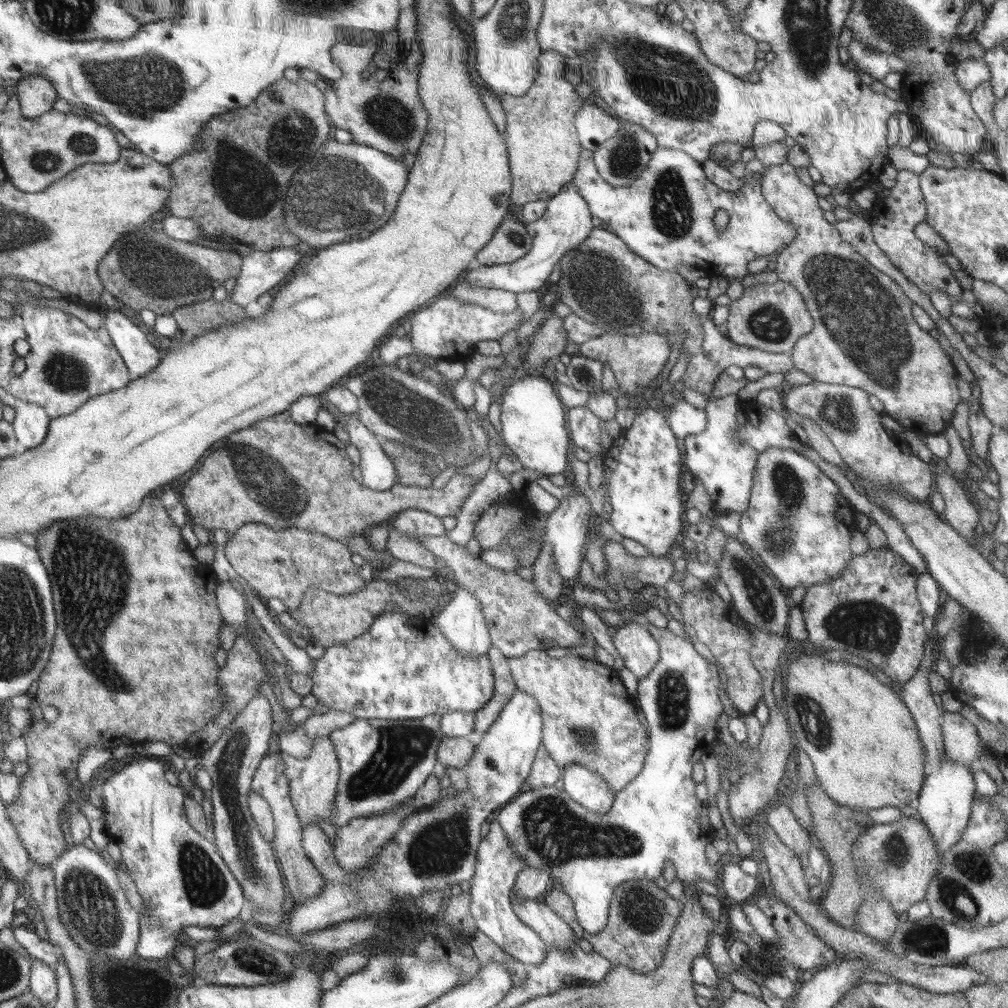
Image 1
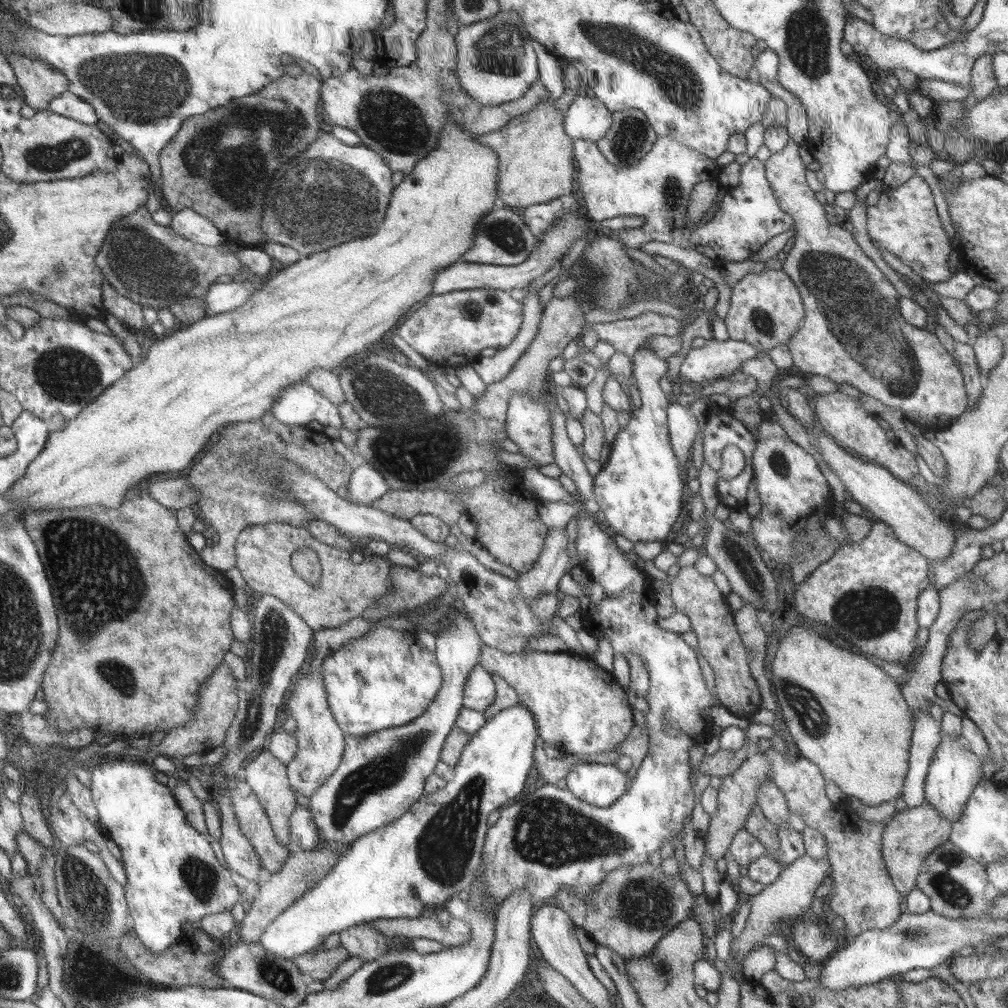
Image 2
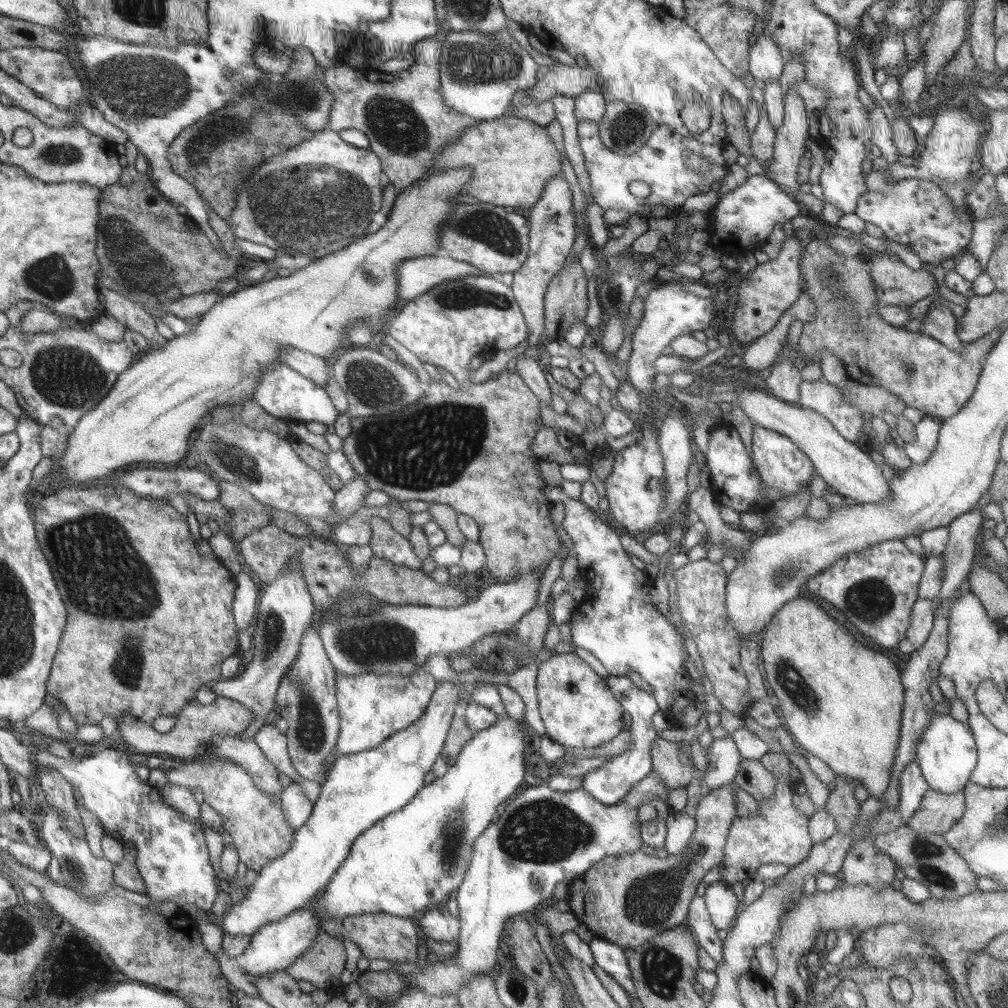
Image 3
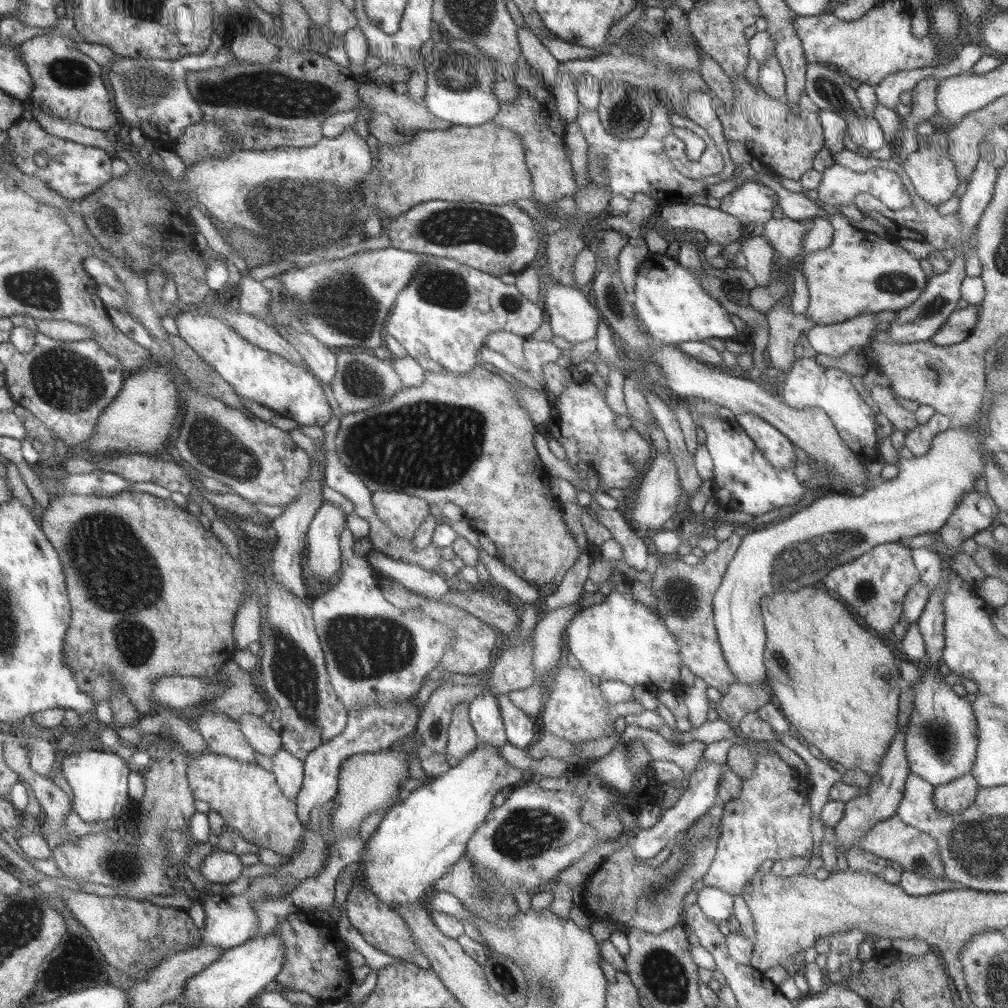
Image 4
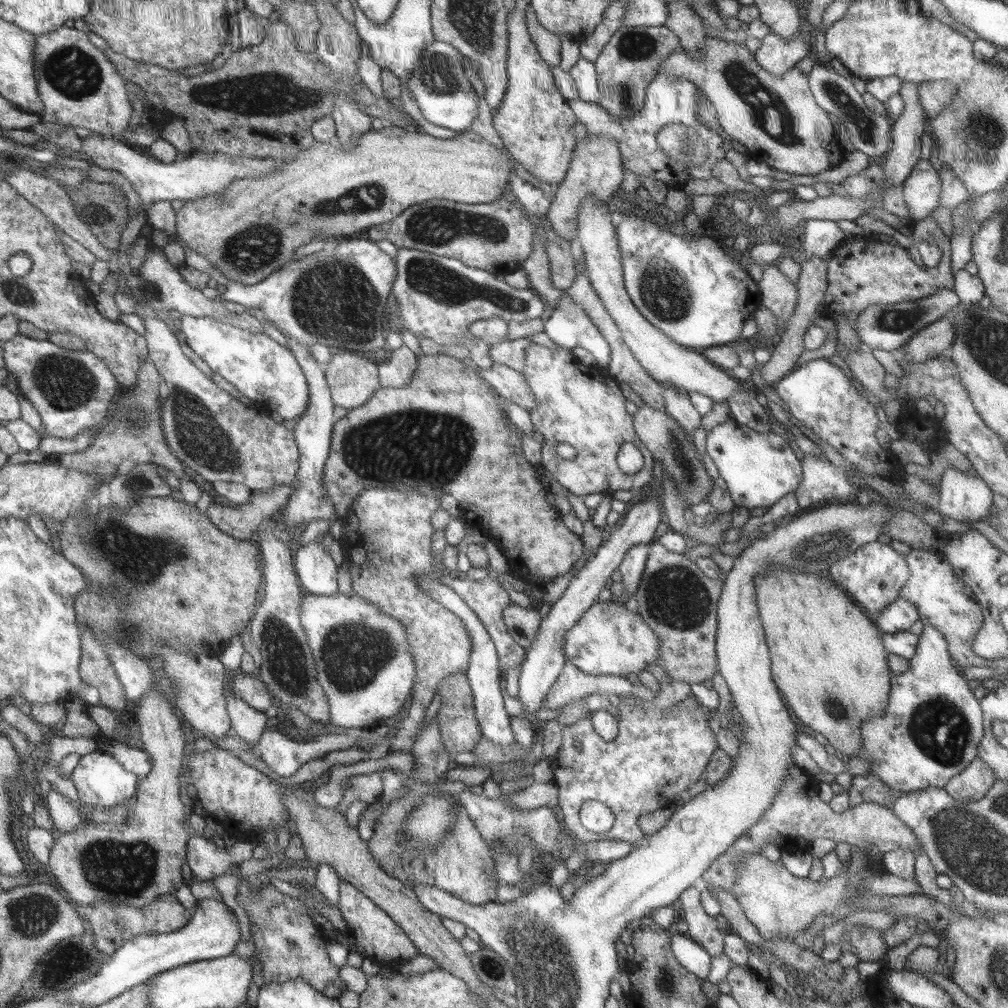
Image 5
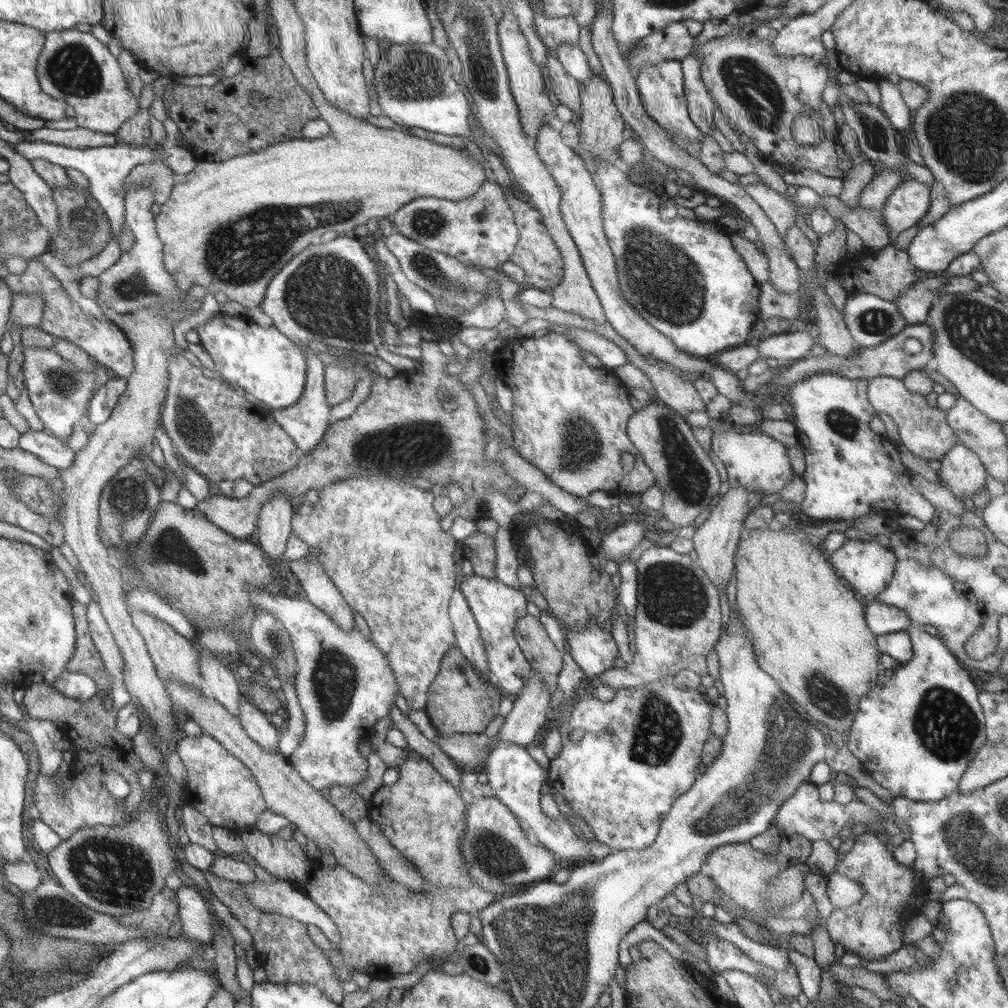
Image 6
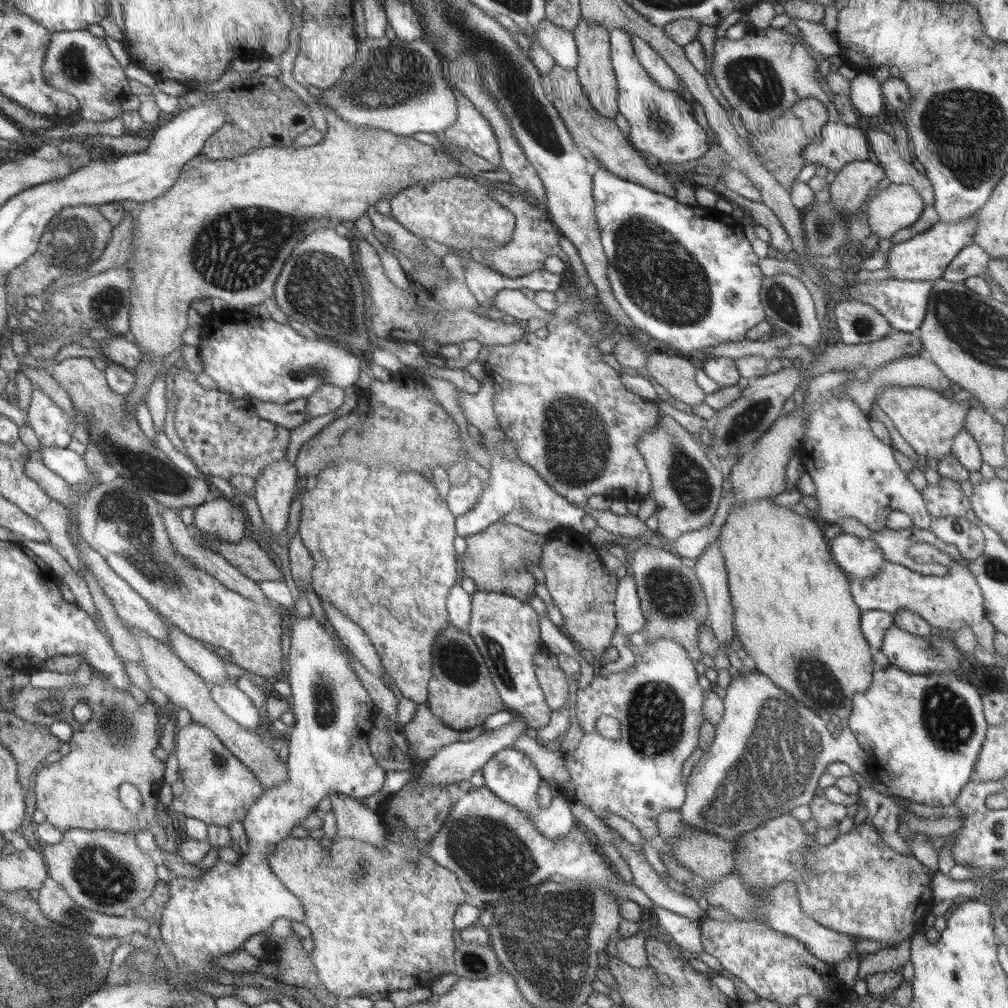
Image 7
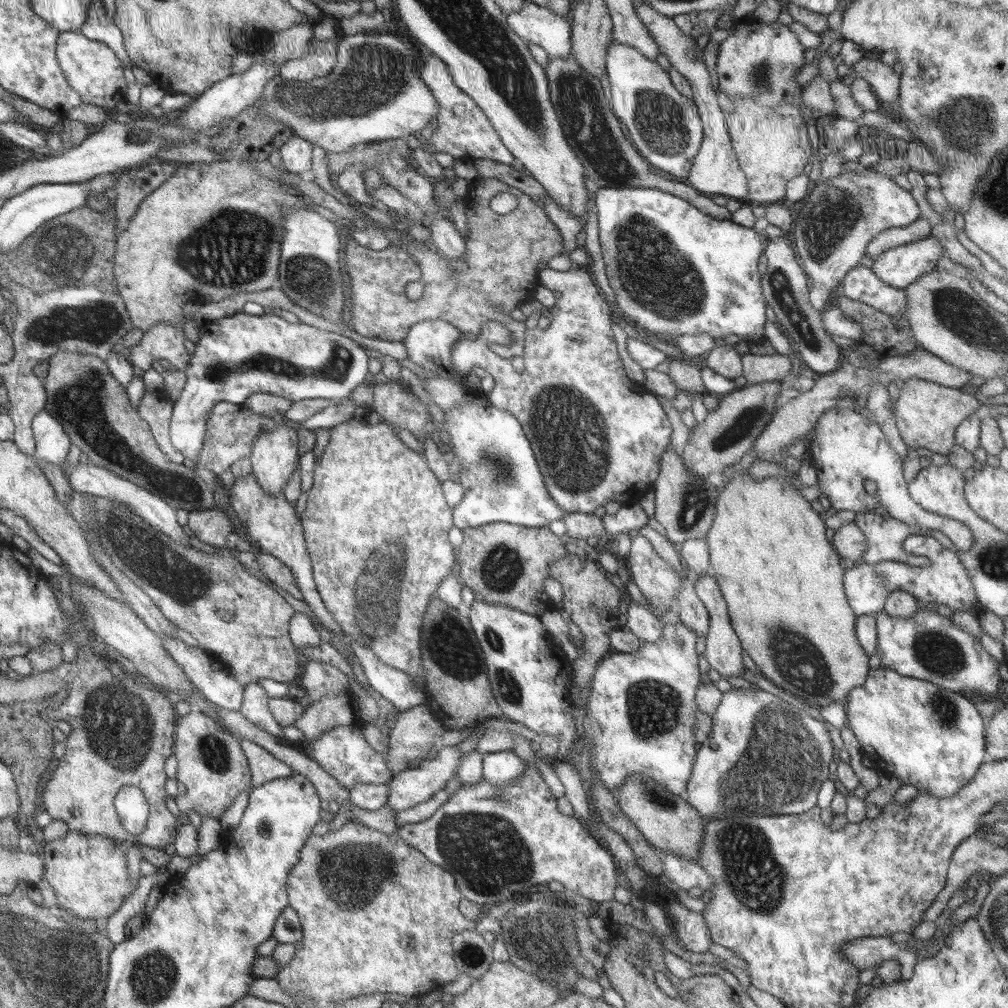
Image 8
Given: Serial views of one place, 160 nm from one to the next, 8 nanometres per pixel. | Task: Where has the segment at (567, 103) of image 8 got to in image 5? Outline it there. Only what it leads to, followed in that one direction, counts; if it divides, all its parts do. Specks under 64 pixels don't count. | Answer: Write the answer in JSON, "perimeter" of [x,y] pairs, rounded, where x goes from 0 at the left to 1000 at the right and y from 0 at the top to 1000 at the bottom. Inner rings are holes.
{"perimeter":[[[524,4],[524,8],[522,8],[524,35],[526,35],[526,39],[532,45],[534,53],[542,63],[545,66],[554,66],[556,62],[558,62],[556,38],[535,24],[532,14],[530,14],[531,11],[527,4]]]}

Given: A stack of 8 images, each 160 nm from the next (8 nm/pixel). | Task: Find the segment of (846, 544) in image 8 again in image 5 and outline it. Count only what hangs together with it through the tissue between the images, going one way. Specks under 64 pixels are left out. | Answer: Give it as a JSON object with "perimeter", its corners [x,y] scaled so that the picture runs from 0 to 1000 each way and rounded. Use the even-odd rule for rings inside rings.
{"perimeter":[[[871,537],[859,540],[827,558],[819,568],[865,614],[893,592],[894,583],[901,577],[903,570],[898,552],[889,548],[885,542]]]}

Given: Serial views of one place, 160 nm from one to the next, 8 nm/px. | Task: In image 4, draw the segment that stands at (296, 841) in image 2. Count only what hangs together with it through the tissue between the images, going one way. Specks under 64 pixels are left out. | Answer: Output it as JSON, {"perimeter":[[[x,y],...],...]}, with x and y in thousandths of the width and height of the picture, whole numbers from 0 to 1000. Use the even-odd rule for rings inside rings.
{"perimeter":[[[279,742],[270,750],[270,765],[282,789],[295,793],[302,774],[300,755],[292,753],[283,742]]]}

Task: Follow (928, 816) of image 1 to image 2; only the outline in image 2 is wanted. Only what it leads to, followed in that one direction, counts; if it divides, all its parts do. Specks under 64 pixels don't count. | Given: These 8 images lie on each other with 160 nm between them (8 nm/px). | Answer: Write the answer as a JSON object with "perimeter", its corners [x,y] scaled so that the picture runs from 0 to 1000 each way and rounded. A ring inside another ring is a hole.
{"perimeter":[[[936,728],[934,737],[930,740],[925,757],[921,762],[918,772],[918,794],[923,797],[937,812],[944,817],[954,810],[956,799],[960,796],[962,789],[968,779],[975,774],[975,764],[970,750],[962,744],[962,740],[952,728]]]}

